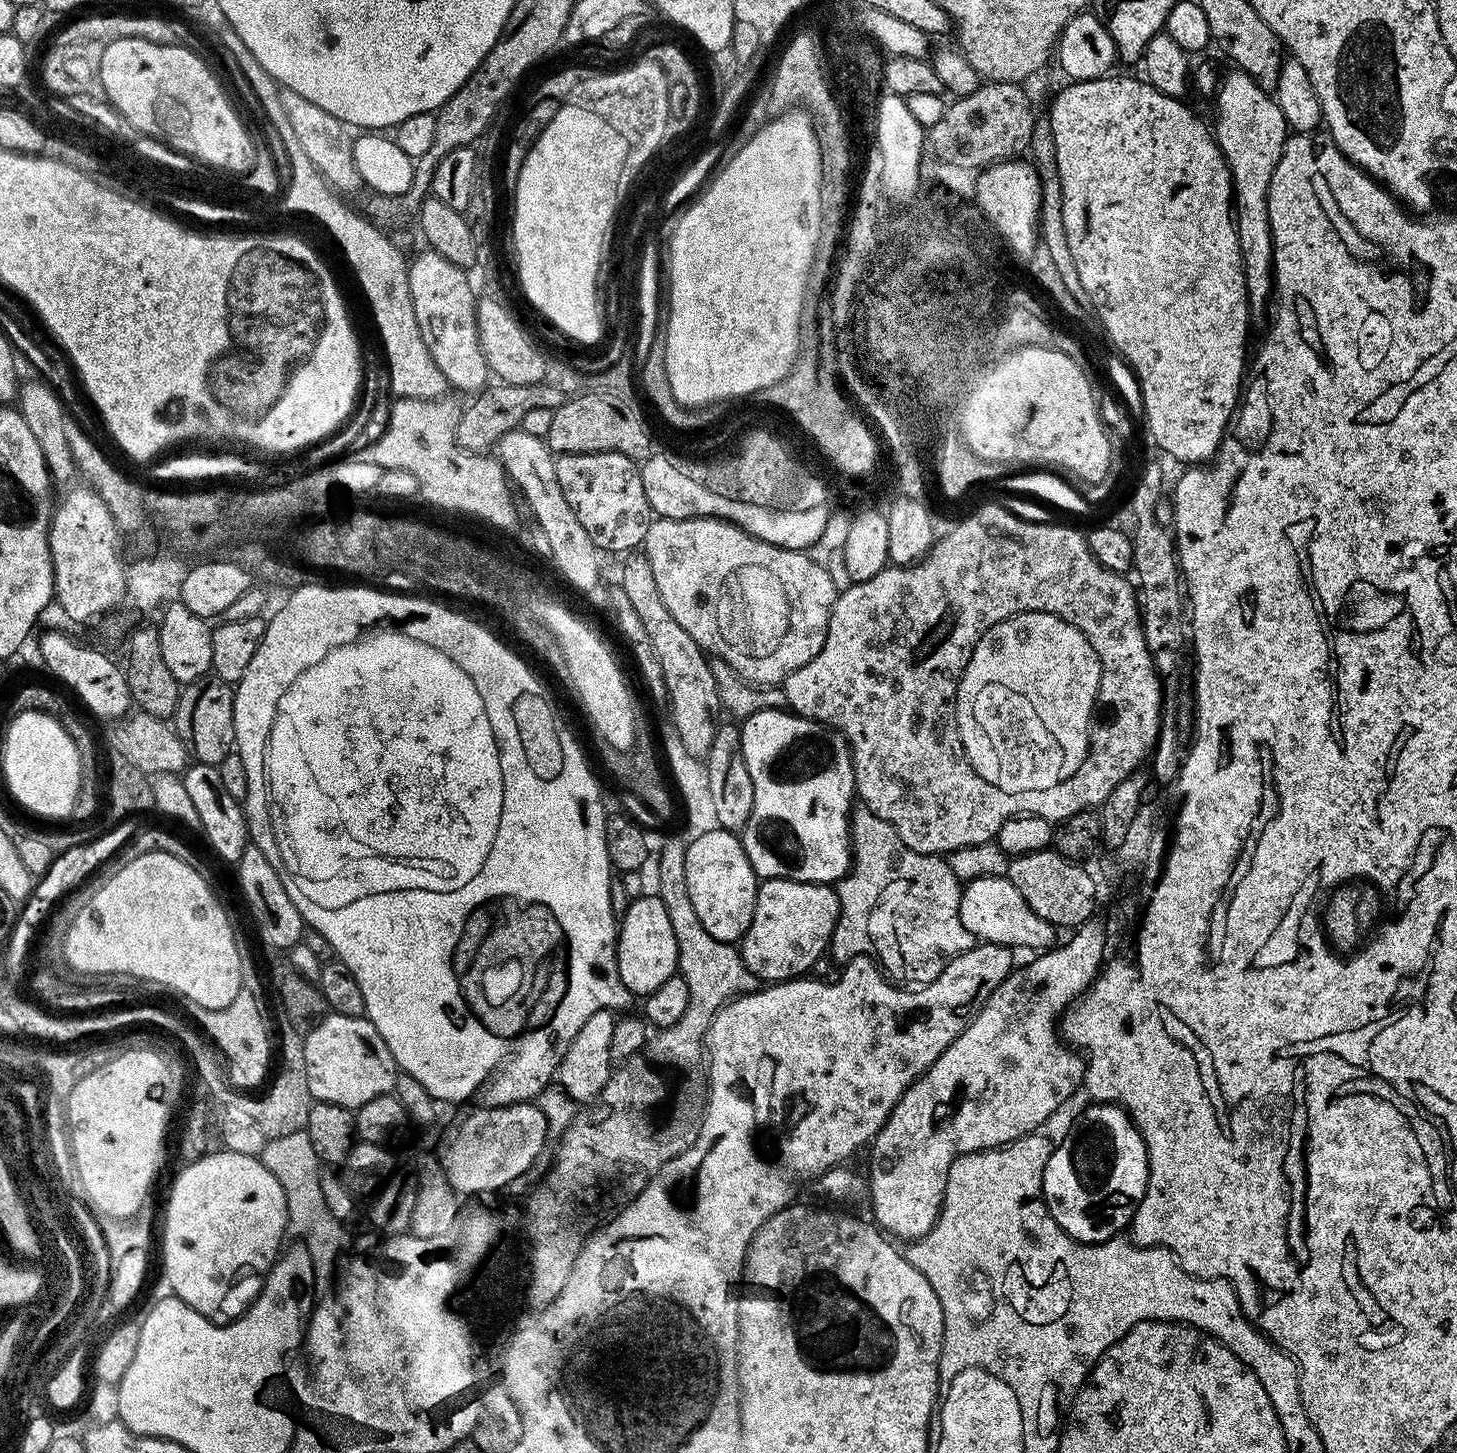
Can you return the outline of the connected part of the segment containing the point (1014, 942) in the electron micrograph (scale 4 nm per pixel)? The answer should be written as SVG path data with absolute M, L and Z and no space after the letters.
M1003 875L982 876L967 881L963 885L958 914L960 924L965 929L960 928L968 936L969 934L977 936L975 939L980 942L1007 945L1016 950L1019 948L1048 950L1057 943L1057 929L1050 922L1038 918L1038 914L1030 910L1026 898L1022 898L1020 889Z

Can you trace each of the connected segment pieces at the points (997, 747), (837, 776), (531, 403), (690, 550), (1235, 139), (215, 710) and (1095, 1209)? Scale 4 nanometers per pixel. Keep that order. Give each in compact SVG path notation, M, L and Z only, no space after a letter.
M1019 612L990 626L990 630L982 634L968 665L970 672L965 672L966 684L976 682L978 690L984 690L986 684L994 684L994 722L988 722L986 728L990 738L960 738L972 769L990 782L990 786L998 786L998 790L1030 794L1030 778L1012 778L1012 762L1004 758L1010 754L1008 696L1012 696L1014 686L1030 686L1036 716L1048 734L1048 744L1068 754L1068 762L1064 762L1062 768L1050 762L1050 772L1056 774L1054 780L1060 784L1069 780L1090 751L1092 711L1098 708L1099 680L1102 678L1102 666L1088 635L1053 612Z
M765 706L760 711L755 712L754 715L747 717L741 724L744 725L740 728L740 736L738 735L738 747L742 755L744 755L744 761L750 770L750 778L754 782L754 810L742 830L744 852L748 856L748 861L752 864L752 869L756 871L757 877L761 881L797 880L807 884L835 885L844 876L848 875L853 861L850 813L854 808L856 766L847 740L839 732L830 730L827 724L819 720L812 720L808 716L797 716L795 712L785 710L783 707L770 708Z
M549 382L539 384L505 384L489 385L483 389L468 408L461 411L459 424L456 427L456 441L460 448L477 454L485 453L491 445L499 443L501 437L515 431L526 416L527 411L550 409L555 411L568 399L567 391Z
M687 516L681 520L669 520L667 518L653 519L652 525L648 527L648 533L642 545L643 555L650 562L650 570L654 570L654 582L658 594L662 594L662 602L666 602L666 610L674 614L678 626L694 638L696 645L704 649L705 653L713 657L721 656L723 663L731 668L741 680L751 682L756 686L776 686L779 682L787 681L788 675L797 672L802 666L809 664L822 650L822 646L828 637L828 618L830 609L836 604L838 591L831 581L825 565L818 559L811 560L809 553L794 548L779 548L770 542L762 542L754 538L748 532L743 532L737 524L729 520L718 520L715 516Z
M1232 70L1232 73L1223 77L1219 92L1214 97L1216 103L1216 128L1214 124L1214 135L1216 145L1220 147L1220 152L1224 155L1224 161L1228 163L1228 172L1232 176L1232 195L1234 197L1234 219L1236 221L1236 233L1238 234L1238 242L1240 243L1240 257L1242 258L1242 266L1244 267L1244 285L1246 286L1246 294L1248 295L1248 307L1253 313L1260 312L1274 296L1274 281L1272 278L1272 231L1270 230L1270 214L1268 213L1268 191L1270 190L1270 178L1274 178L1274 170L1278 166L1278 162L1282 158L1282 150L1286 146L1290 135L1290 129L1286 118L1282 118L1282 110L1278 110L1273 93L1266 92L1258 86L1258 82L1254 82L1254 78L1250 78L1250 74L1239 70Z
M214 674L183 685L174 713L174 727L189 753L201 764L219 765L236 742L234 730L234 688Z
M1099 1102L1100 1104L1092 1104L1080 1116L1080 1121L1076 1124L1076 1129L1065 1138L1061 1144L1057 1143L1053 1147L1050 1158L1046 1162L1046 1170L1044 1171L1044 1205L1050 1210L1050 1214L1054 1218L1054 1222L1058 1222L1058 1226L1070 1238L1081 1240L1083 1244L1102 1244L1106 1240L1119 1237L1120 1232L1129 1227L1132 1222L1132 1216L1136 1212L1136 1208L1142 1202L1144 1191L1148 1185L1148 1151L1144 1145L1144 1139L1140 1131L1136 1129L1136 1121L1124 1111L1121 1105L1115 1102Z

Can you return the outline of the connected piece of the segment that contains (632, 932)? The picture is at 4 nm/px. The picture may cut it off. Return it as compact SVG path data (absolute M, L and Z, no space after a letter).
M656 894L640 896L629 903L618 924L616 942L616 974L618 980L635 994L658 990L666 978L677 975L679 962L678 942L670 924L666 906Z

